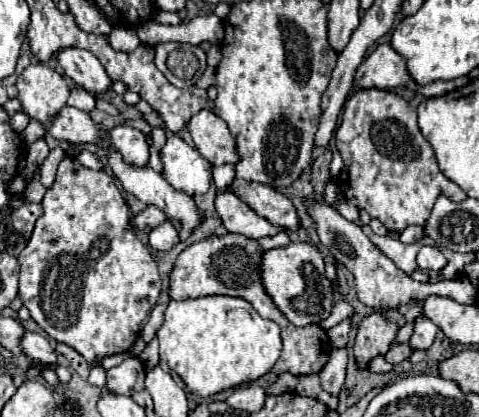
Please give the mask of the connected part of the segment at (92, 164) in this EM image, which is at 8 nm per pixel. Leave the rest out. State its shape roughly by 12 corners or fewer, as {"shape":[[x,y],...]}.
{"shape":[[82,150],[78,154],[80,164],[90,170],[102,170],[104,164],[98,156]]}

